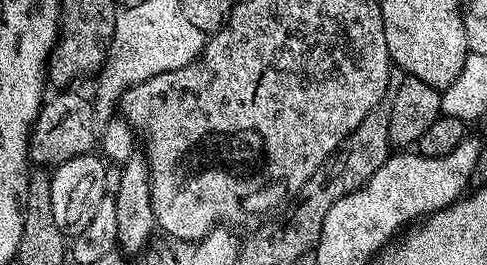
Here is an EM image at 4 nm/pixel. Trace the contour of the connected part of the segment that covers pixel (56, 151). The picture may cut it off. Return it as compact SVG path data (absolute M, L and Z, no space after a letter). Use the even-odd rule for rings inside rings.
M59 91L56 97L48 96L43 102L34 125L31 127L31 135L29 138L29 157L36 166L54 167L65 163L74 157L86 157L96 148L97 145L97 122L95 120L92 102L82 97L79 93L71 93L75 91Z

